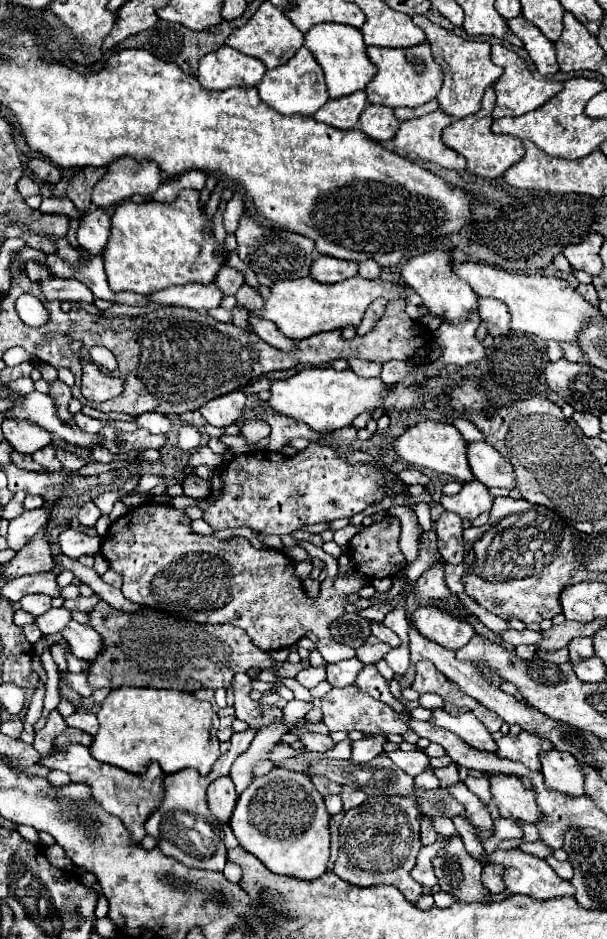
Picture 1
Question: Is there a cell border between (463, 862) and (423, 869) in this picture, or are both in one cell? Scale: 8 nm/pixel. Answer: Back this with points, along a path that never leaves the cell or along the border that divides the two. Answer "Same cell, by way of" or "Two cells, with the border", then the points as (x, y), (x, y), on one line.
Two cells, with the border (437, 883), (433, 859), (441, 849), (445, 848), (449, 838)

